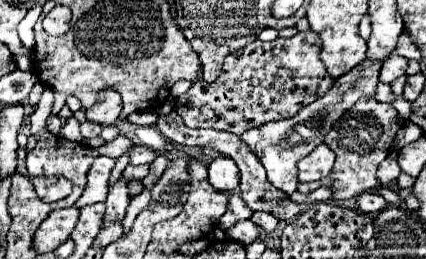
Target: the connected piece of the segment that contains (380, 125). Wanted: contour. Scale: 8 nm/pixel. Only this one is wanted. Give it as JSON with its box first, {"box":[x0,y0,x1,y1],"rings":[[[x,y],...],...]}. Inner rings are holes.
{"box":[300,98,406,200],"rings":[[[374,98],[368,100],[358,100],[348,112],[342,114],[340,122],[326,134],[324,144],[336,152],[336,162],[332,172],[312,184],[300,184],[300,192],[312,192],[318,186],[330,186],[334,190],[334,198],[344,200],[344,198],[354,198],[362,192],[374,192],[374,186],[378,186],[378,180],[374,180],[374,172],[378,164],[388,156],[392,148],[392,140],[402,128],[406,120],[396,112],[392,104],[380,104]]]}

